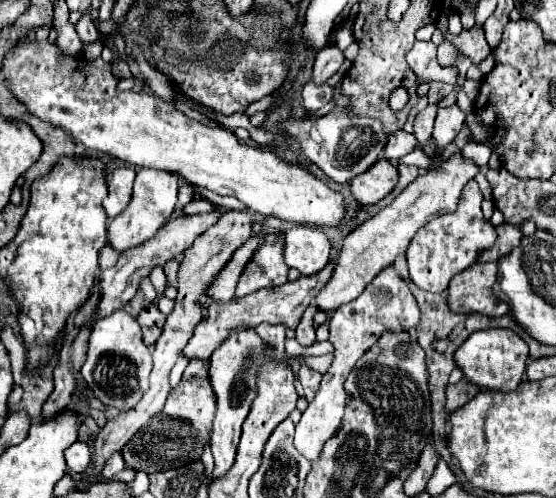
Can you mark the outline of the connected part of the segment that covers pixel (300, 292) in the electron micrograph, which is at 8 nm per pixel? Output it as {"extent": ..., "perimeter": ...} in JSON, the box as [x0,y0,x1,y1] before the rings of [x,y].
{"extent":[184,261,334,361],"perimeter":[[[330,261],[322,271],[314,273],[310,277],[300,277],[296,281],[288,281],[286,285],[280,285],[278,289],[260,289],[258,293],[250,293],[242,299],[232,299],[226,305],[210,305],[208,319],[198,323],[198,327],[194,329],[194,335],[192,335],[192,339],[188,341],[188,345],[184,349],[184,357],[188,361],[190,359],[206,361],[210,357],[210,353],[218,345],[222,345],[222,341],[230,335],[230,331],[240,327],[240,325],[258,327],[260,323],[272,323],[272,325],[282,323],[288,329],[296,329],[304,309],[310,305],[310,301],[316,297],[316,293],[328,283],[328,279],[332,277],[332,271],[334,271],[334,261]]]}

